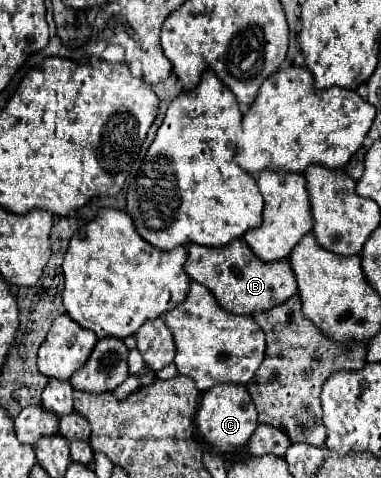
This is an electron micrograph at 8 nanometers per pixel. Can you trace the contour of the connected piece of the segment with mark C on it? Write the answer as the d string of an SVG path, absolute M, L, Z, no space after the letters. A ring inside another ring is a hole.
M216 384L216 388L210 388L202 394L202 402L196 414L196 428L202 440L216 446L220 452L230 452L232 448L248 442L258 426L256 418L258 412L244 384Z

